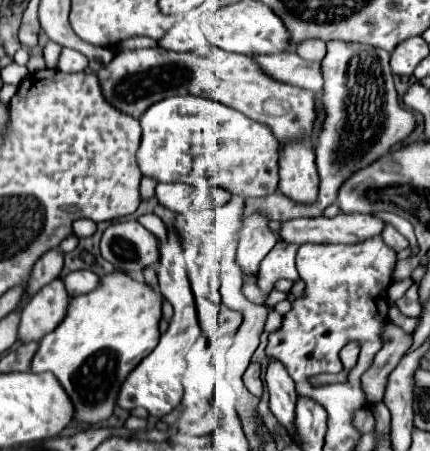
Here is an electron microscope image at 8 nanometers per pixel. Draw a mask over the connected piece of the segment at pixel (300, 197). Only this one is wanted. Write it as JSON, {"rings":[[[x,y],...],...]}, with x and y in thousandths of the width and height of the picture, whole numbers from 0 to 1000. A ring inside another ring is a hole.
{"rings":[[[684,310],[651,333],[651,408],[647,421],[679,448],[716,457],[740,435],[740,381],[721,310]]]}

